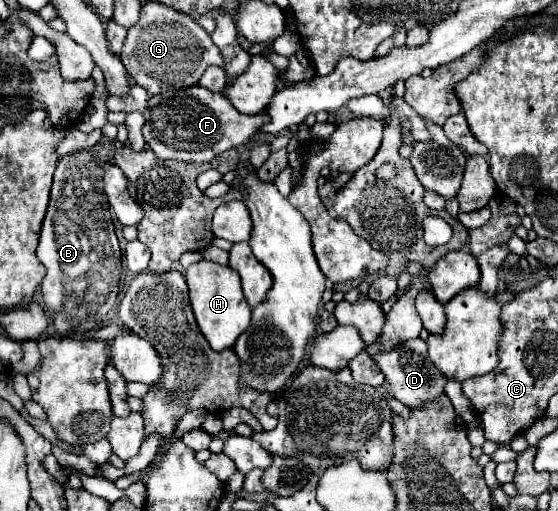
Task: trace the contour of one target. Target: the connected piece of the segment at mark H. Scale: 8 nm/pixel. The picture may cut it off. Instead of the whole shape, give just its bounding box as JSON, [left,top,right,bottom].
[186,259,250,351]

